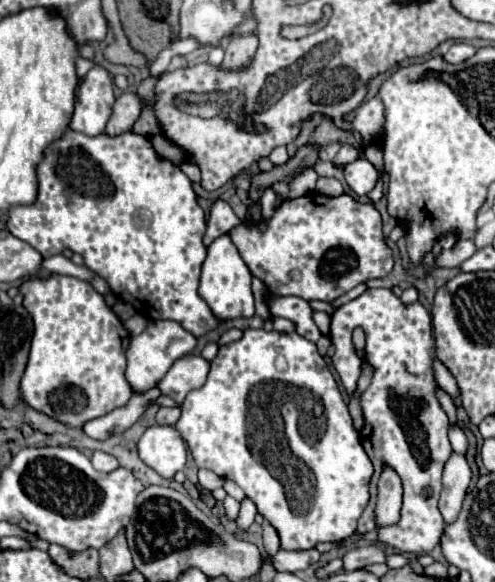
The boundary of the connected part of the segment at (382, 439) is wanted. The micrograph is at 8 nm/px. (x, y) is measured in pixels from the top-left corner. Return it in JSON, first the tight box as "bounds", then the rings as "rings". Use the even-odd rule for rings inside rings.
{"bounds":[331,290,451,554],"rings":[[[365,290],[359,298],[343,304],[341,308],[335,310],[335,314],[331,316],[331,342],[335,346],[335,354],[333,354],[333,366],[341,378],[343,388],[353,394],[357,388],[357,378],[361,374],[361,358],[355,354],[355,348],[351,344],[351,334],[355,328],[363,328],[365,338],[367,338],[367,348],[365,348],[365,360],[369,364],[373,364],[375,374],[373,374],[373,382],[371,386],[359,396],[359,404],[363,408],[363,418],[365,418],[365,426],[361,436],[367,440],[367,452],[369,458],[373,462],[375,468],[375,476],[371,478],[371,498],[367,508],[363,510],[361,518],[359,518],[359,532],[367,534],[371,532],[371,524],[375,524],[373,520],[373,508],[375,508],[375,482],[379,478],[381,472],[381,464],[387,462],[391,464],[397,474],[403,478],[403,510],[401,510],[401,520],[393,526],[385,526],[377,530],[377,540],[399,550],[399,552],[411,552],[411,554],[429,554],[437,544],[439,538],[443,534],[445,522],[441,518],[441,512],[437,508],[437,500],[439,500],[439,492],[441,492],[441,472],[443,472],[443,464],[447,462],[447,458],[451,456],[451,444],[447,438],[447,424],[449,418],[443,412],[441,404],[437,402],[433,390],[435,390],[435,378],[433,378],[433,354],[435,354],[435,342],[433,342],[433,334],[431,334],[431,316],[429,312],[419,304],[409,304],[405,306],[391,290]],[[407,406],[419,406],[417,412],[409,412]]]}

